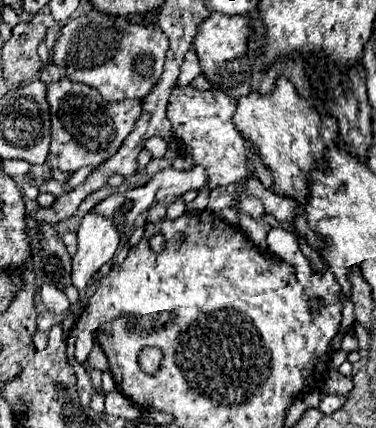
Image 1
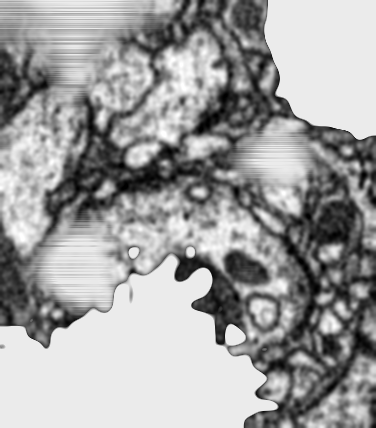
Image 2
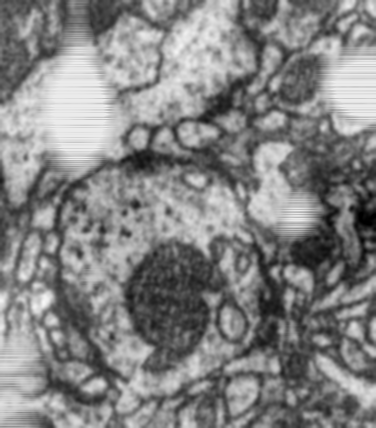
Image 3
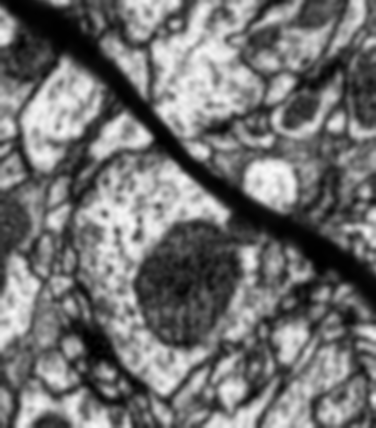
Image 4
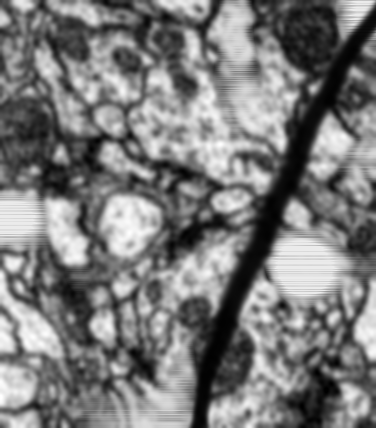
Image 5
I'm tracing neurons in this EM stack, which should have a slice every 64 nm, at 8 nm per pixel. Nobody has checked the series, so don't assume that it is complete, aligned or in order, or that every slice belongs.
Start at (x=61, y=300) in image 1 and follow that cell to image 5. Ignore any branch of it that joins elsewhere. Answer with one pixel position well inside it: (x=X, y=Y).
(x=101, y=325)

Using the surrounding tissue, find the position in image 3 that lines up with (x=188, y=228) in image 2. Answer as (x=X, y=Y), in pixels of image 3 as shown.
(x=181, y=215)

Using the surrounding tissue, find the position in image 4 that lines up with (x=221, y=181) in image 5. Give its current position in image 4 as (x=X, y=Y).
(x=191, y=132)

